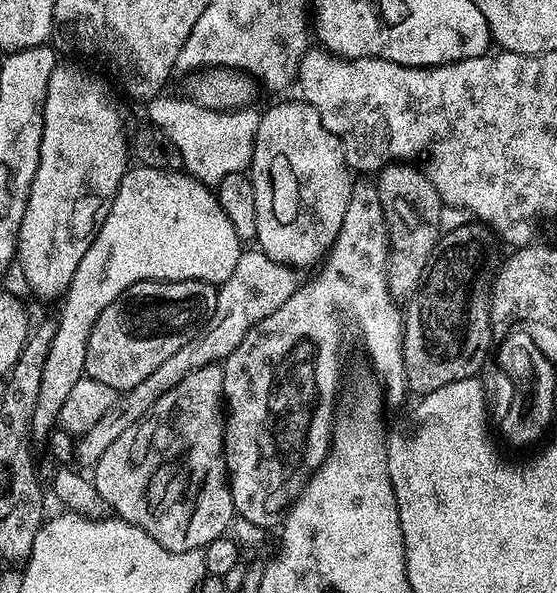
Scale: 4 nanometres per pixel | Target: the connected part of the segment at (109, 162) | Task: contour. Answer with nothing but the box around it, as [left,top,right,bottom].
[16,63,132,302]

